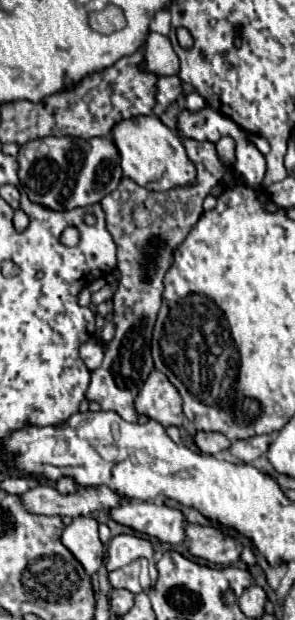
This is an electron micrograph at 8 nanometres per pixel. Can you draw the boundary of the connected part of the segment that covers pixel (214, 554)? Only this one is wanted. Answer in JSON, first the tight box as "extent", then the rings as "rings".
{"extent":[186,524,242,566],"rings":[[[186,524],[186,550],[190,556],[206,560],[218,566],[234,566],[240,558],[242,546],[236,538],[224,536],[220,530],[212,526],[198,526]]]}

